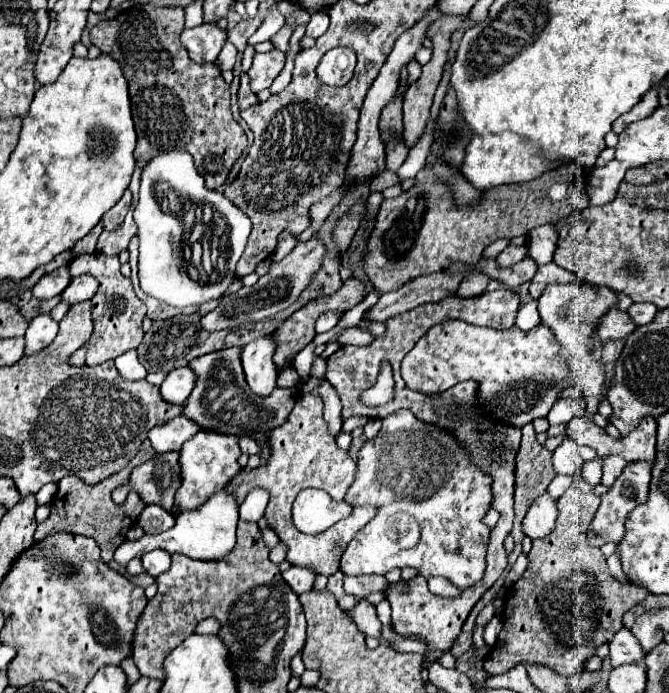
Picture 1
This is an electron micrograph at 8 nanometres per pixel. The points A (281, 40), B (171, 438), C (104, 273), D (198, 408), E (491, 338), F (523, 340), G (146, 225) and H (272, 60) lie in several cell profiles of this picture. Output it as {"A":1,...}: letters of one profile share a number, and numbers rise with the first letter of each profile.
{"A":1,"B":2,"C":3,"D":4,"E":5,"F":5,"G":6,"H":7}

